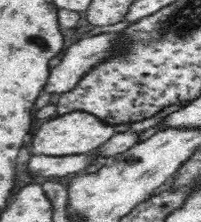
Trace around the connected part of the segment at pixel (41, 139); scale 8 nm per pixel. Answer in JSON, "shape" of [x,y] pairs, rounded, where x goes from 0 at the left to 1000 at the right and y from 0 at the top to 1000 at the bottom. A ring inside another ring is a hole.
{"shape":[[[358,500],[358,509],[299,518],[269,545],[229,545],[229,554],[199,563],[199,581],[179,590],[179,608],[159,626],[159,689],[179,689],[179,698],[189,689],[199,698],[279,698],[279,707],[458,689],[577,599],[567,568],[537,563],[473,518],[423,500]]]}

